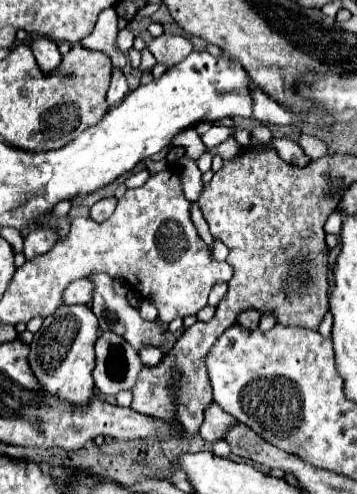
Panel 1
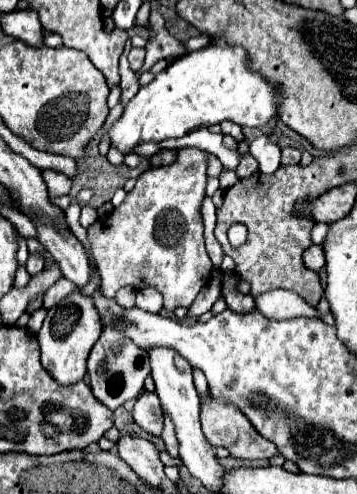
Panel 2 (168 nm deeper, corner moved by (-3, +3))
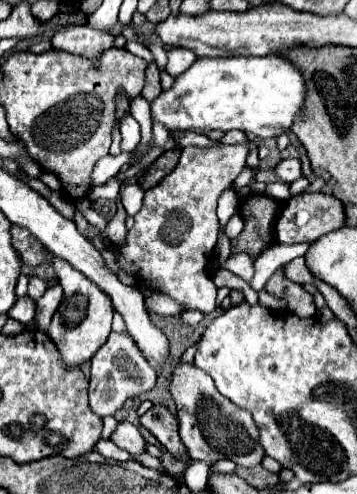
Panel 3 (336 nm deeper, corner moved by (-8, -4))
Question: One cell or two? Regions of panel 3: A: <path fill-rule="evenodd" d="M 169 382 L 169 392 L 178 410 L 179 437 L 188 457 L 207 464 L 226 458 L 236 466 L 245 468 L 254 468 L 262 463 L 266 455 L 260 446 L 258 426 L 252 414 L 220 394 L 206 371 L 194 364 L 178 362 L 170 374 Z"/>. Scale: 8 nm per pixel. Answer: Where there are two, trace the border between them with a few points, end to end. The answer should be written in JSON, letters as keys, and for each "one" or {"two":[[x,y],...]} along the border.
{"A":"one"}

